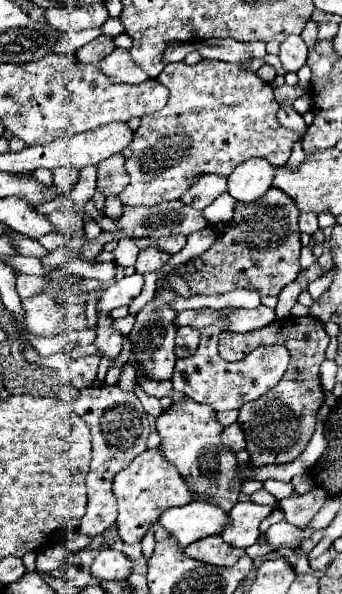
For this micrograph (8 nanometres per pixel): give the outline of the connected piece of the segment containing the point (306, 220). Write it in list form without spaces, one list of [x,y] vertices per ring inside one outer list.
[[[300,213],[298,225],[302,233],[308,233],[311,236],[314,235],[319,229],[316,213]]]

